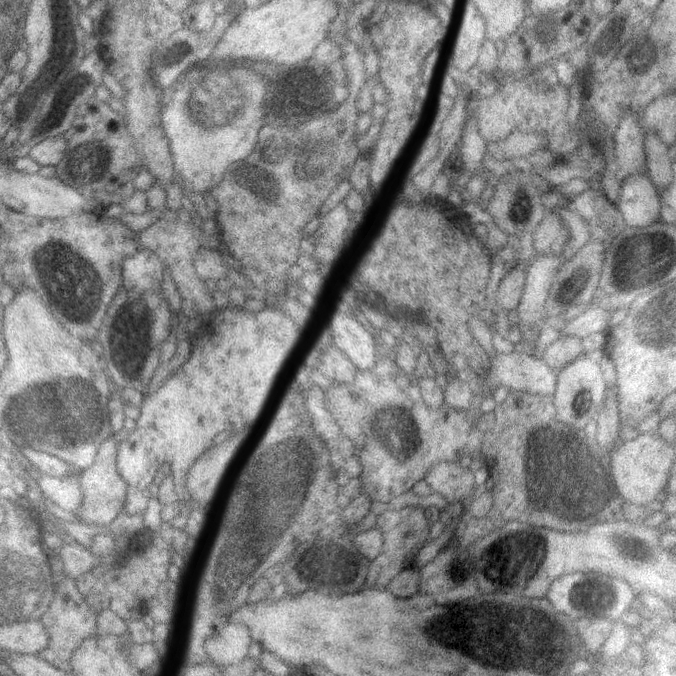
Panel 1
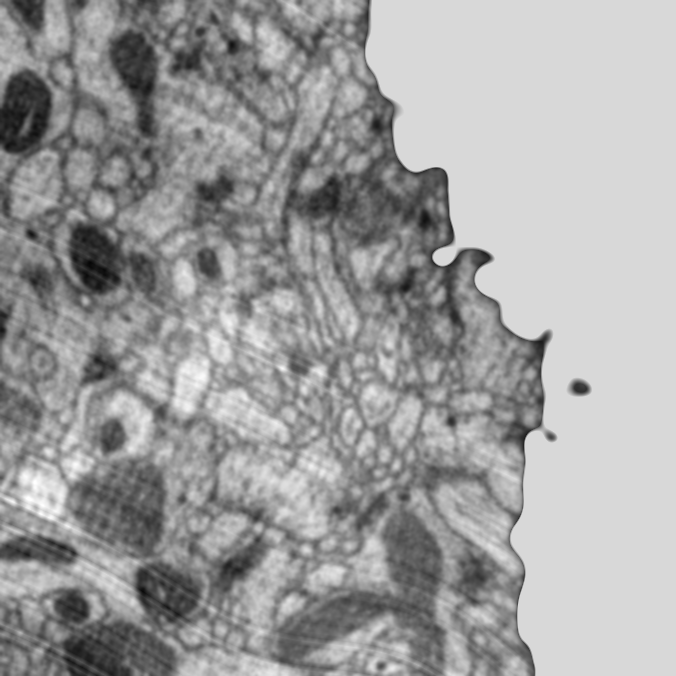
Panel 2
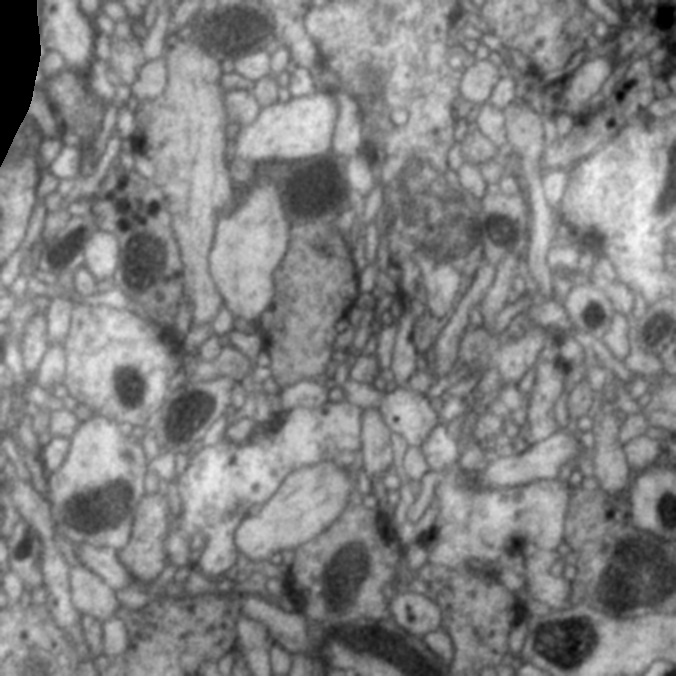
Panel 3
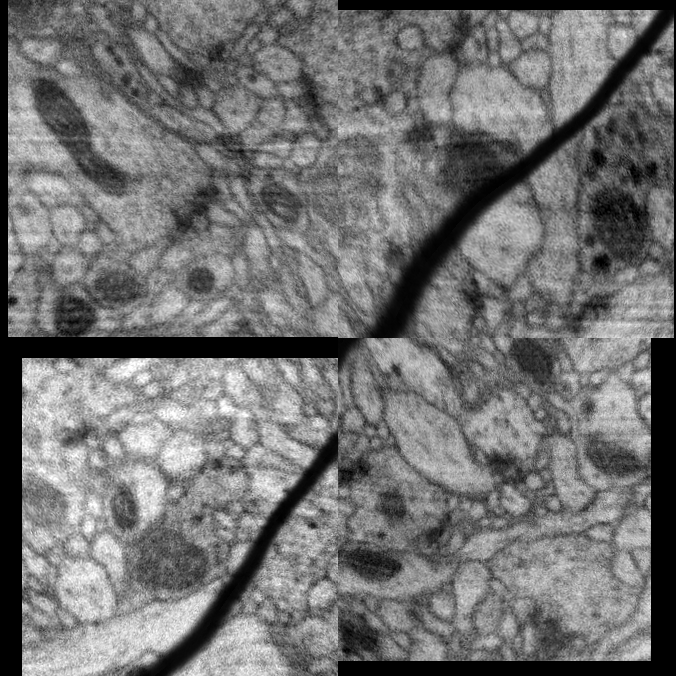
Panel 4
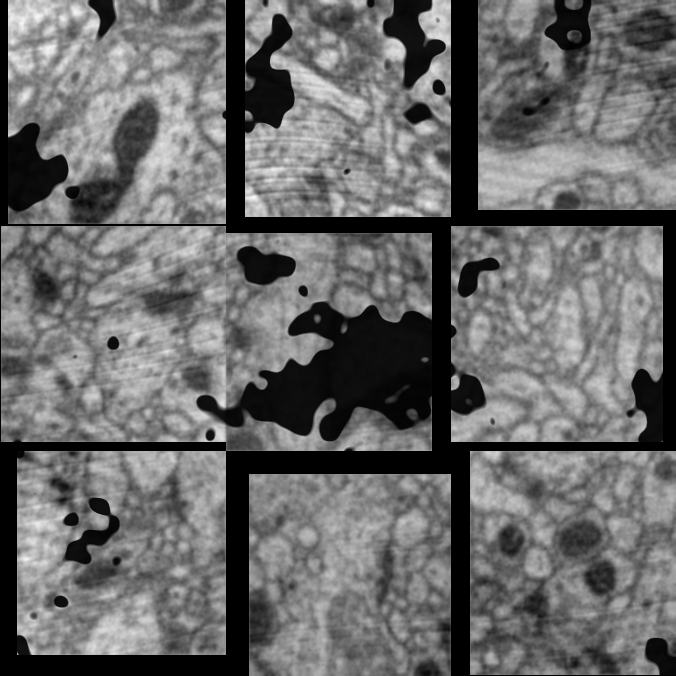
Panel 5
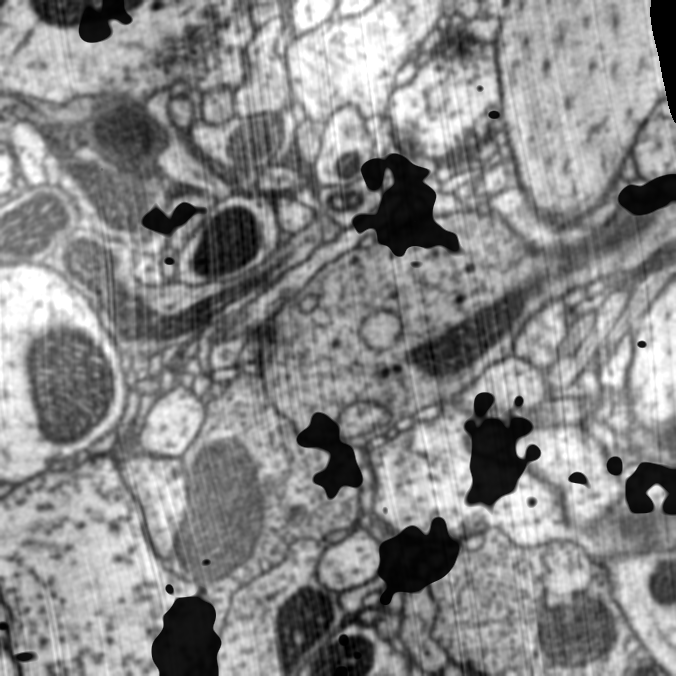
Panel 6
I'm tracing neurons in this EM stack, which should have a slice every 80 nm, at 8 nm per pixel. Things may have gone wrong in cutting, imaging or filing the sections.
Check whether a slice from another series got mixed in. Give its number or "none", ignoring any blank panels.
6

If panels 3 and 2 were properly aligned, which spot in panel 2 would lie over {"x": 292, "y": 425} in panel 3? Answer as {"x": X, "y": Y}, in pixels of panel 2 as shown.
{"x": 487, "y": 433}

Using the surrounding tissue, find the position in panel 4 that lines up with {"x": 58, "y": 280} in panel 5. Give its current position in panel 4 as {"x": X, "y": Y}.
{"x": 350, "y": 463}

